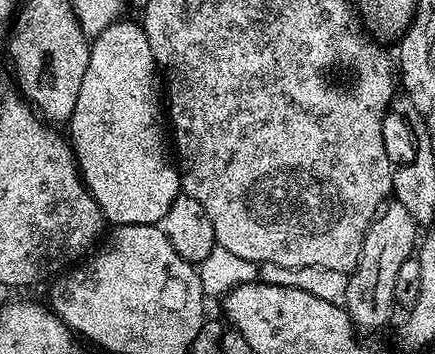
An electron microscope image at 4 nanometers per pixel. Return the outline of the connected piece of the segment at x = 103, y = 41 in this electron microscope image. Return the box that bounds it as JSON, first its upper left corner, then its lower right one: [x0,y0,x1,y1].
[70,19,181,226]

